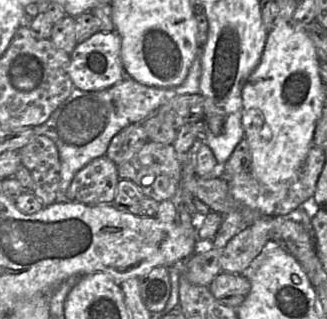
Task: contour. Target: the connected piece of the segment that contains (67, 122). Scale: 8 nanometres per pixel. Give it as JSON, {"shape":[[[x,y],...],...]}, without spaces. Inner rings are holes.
{"shape":[[[204,47],[197,48],[195,59],[181,85],[167,88],[145,86],[125,72],[118,83],[104,90],[83,91],[74,88],[46,122],[33,127],[36,135],[49,137],[58,149],[61,163],[59,200],[67,200],[65,193],[75,174],[93,159],[104,156],[111,139],[119,131],[128,125],[141,123],[177,96],[194,95],[200,92],[203,51]]]}

